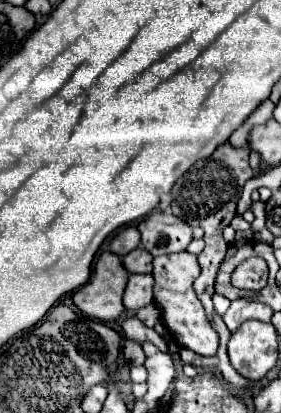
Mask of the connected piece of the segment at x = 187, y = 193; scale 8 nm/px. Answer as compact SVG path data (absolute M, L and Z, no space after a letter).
M225 142L225 144L221 144L209 158L195 162L193 168L189 168L189 172L183 174L183 176L175 182L175 186L173 186L173 190L171 190L171 194L173 194L173 202L171 202L173 214L179 216L179 218L185 218L187 224L191 224L191 226L201 226L201 228L205 230L205 236L203 236L203 240L205 240L205 250L197 256L197 262L199 262L199 266L201 266L201 274L199 274L199 278L195 280L193 288L195 288L195 292L197 292L197 298L199 298L201 304L205 306L205 312L207 312L209 322L213 324L213 328L215 328L217 334L219 334L219 350L217 350L217 354L215 354L213 358L199 356L199 354L195 354L195 352L191 352L191 350L187 350L187 348L183 348L183 350L179 352L179 356L181 356L181 360L183 360L185 364L191 364L191 366L195 366L195 368L205 368L205 370L215 368L215 370L217 370L233 388L237 388L237 390L253 388L253 382L251 382L251 380L245 380L243 376L239 376L239 372L231 366L229 356L227 356L227 350L225 350L225 348L227 348L227 342L229 342L229 338L231 338L231 332L229 332L229 328L225 326L223 318L215 312L211 298L213 298L213 294L215 294L213 282L215 282L217 268L219 268L219 264L223 262L223 258L225 258L225 254L227 254L227 248L229 248L227 242L223 240L221 232L223 232L223 228L233 220L237 200L239 200L241 190L243 190L243 186L245 186L245 182L247 182L249 178L253 178L253 170L251 170L251 166L249 166L249 150L247 150L247 148L235 148L235 146L231 146L229 142Z

